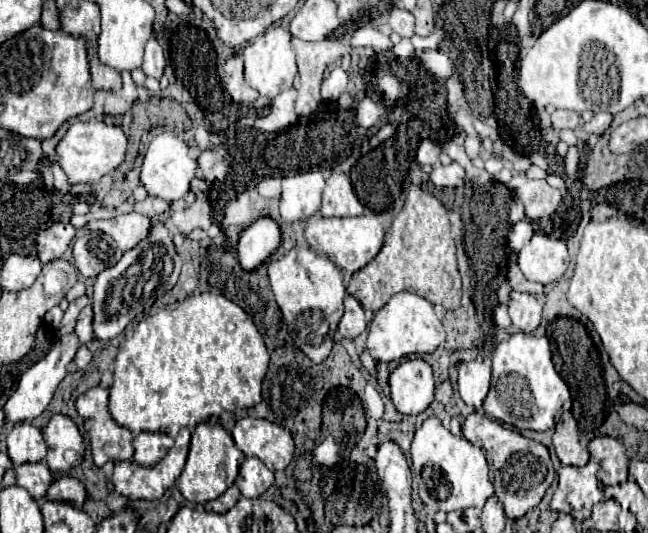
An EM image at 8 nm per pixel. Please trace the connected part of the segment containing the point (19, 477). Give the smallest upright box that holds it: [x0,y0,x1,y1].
[2,462,52,500]

